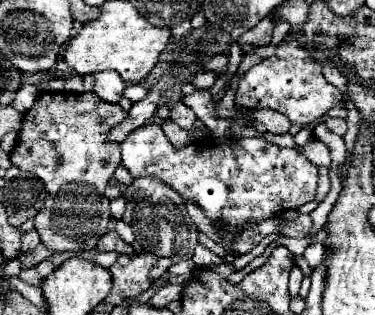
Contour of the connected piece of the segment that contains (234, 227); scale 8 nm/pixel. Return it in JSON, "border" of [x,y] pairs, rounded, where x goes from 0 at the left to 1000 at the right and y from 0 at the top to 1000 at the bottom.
{"border":[[[384,397],[341,429],[341,441],[320,460],[325,505],[320,524],[352,549],[352,562],[416,562],[432,568],[448,594],[480,613],[485,632],[523,644],[555,695],[565,695],[597,740],[629,746],[661,714],[693,708],[699,695],[741,683],[757,657],[795,663],[811,644],[843,632],[848,600],[848,530],[832,524],[805,486],[789,473],[752,473],[699,435],[672,441],[619,441],[619,435],[539,435],[512,448],[491,473],[464,473],[443,441],[427,397]]]}

